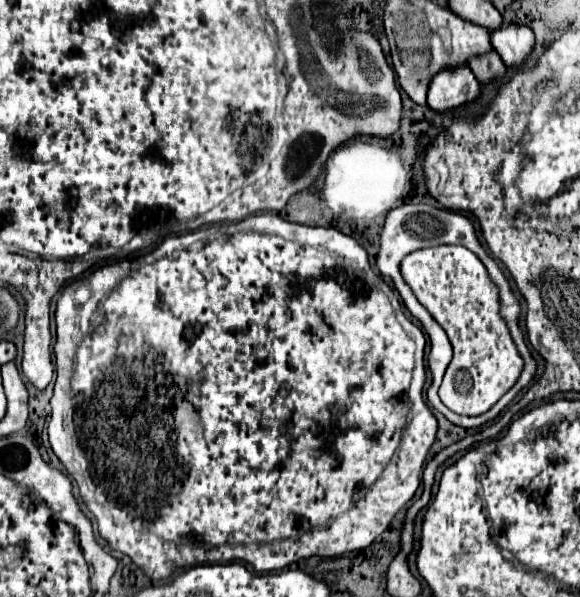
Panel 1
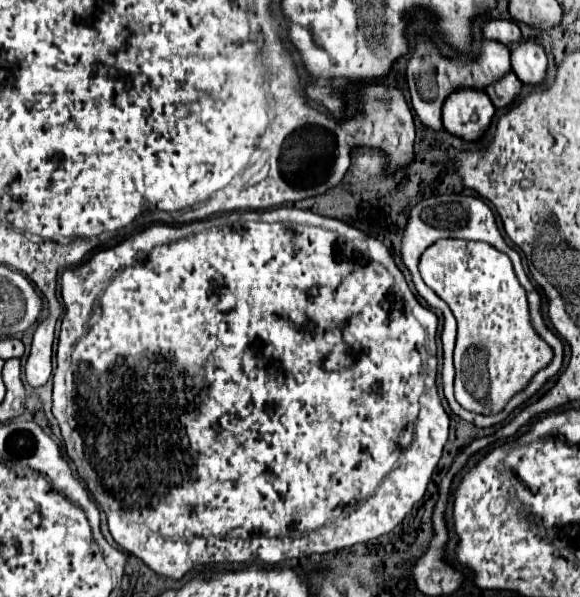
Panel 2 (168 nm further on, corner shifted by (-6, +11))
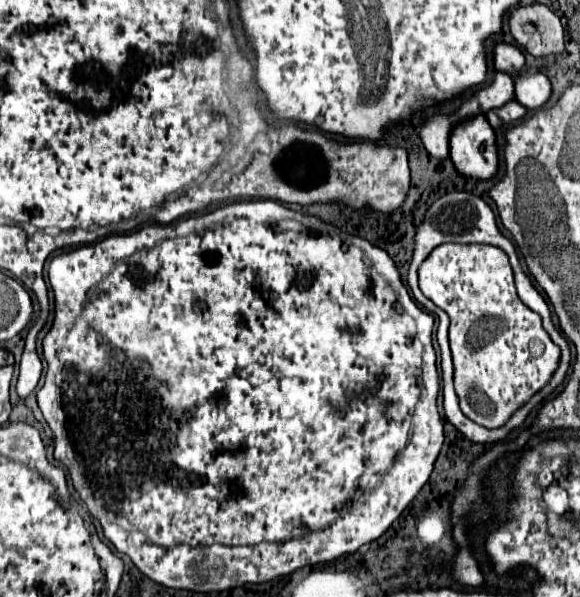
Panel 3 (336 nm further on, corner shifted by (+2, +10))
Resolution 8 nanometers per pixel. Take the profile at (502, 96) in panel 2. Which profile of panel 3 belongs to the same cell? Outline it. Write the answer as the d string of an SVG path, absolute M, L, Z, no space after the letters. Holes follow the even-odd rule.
M515 100L515 102L507 102L507 106L501 106L499 110L493 110L493 114L497 114L499 120L501 120L501 124L507 126L507 124L523 118L527 114L527 110Z

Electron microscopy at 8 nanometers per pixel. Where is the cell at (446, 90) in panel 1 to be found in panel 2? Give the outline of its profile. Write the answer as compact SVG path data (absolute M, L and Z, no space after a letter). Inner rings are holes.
M461 87L443 103L443 125L449 133L463 137L465 141L479 139L489 127L495 115L495 107L489 95L481 89Z

